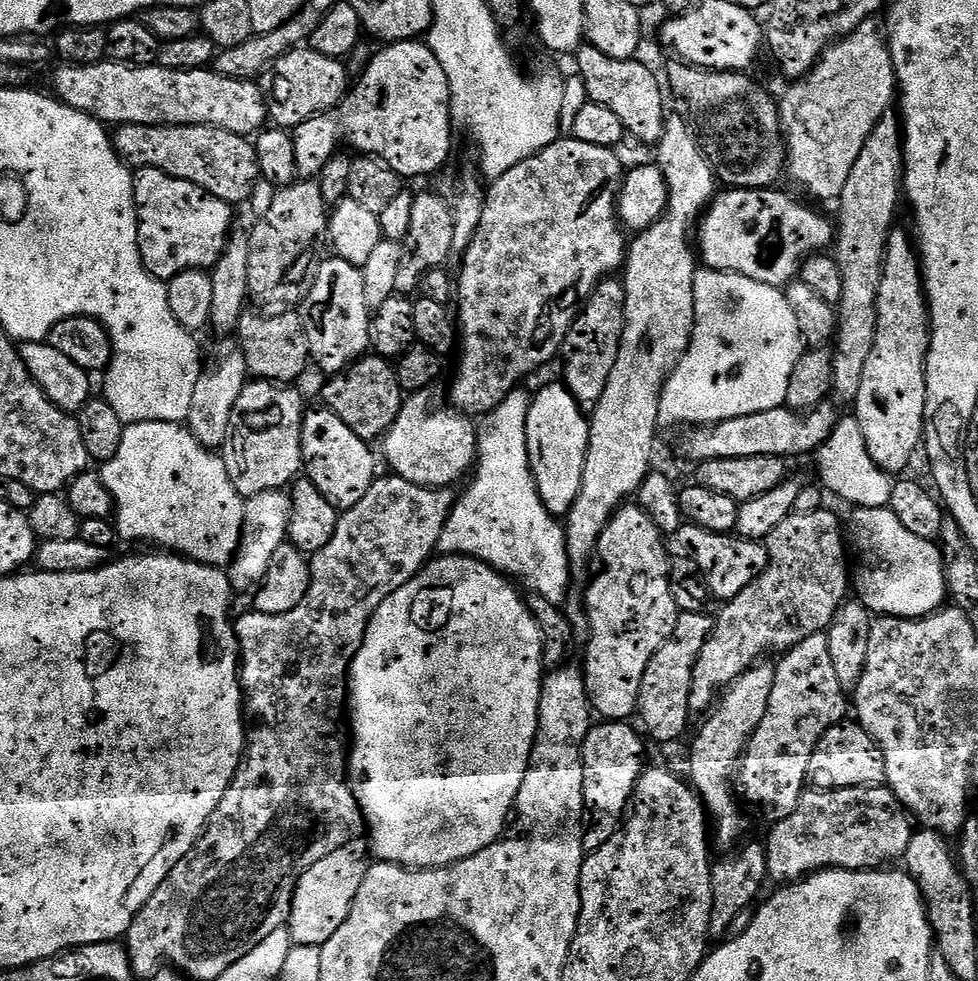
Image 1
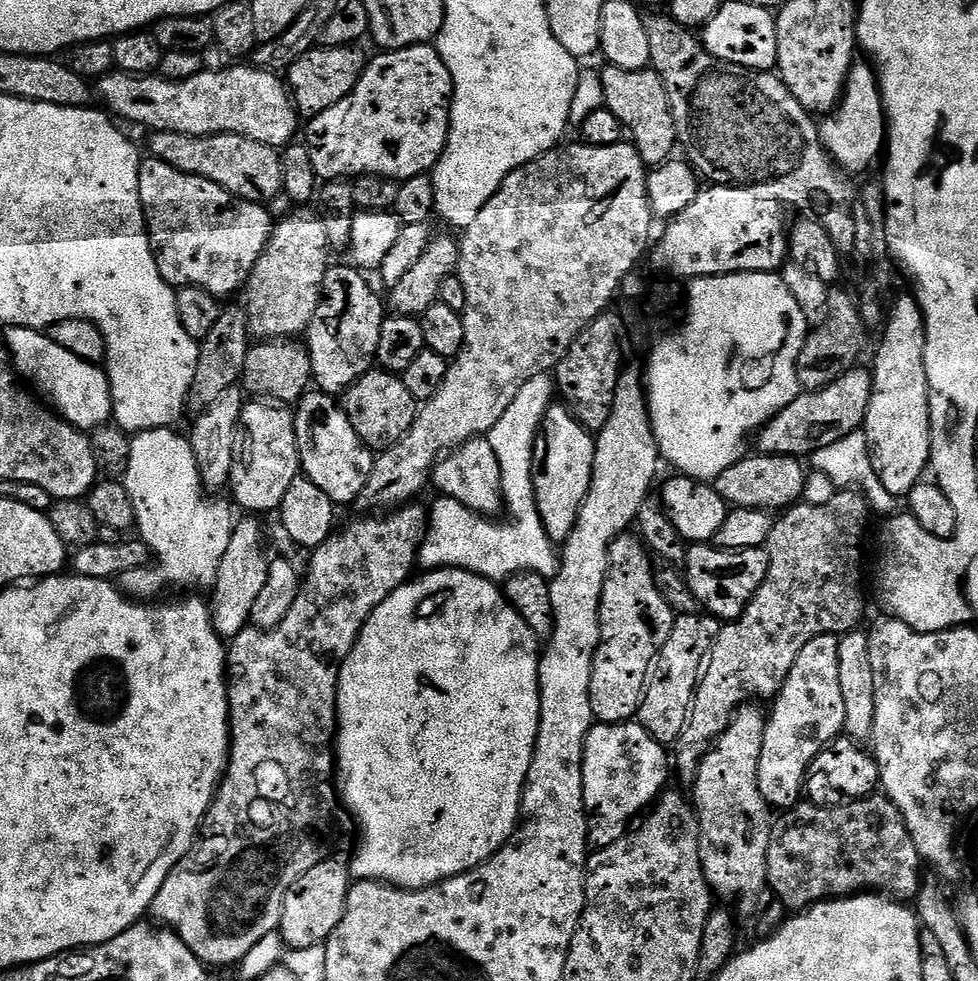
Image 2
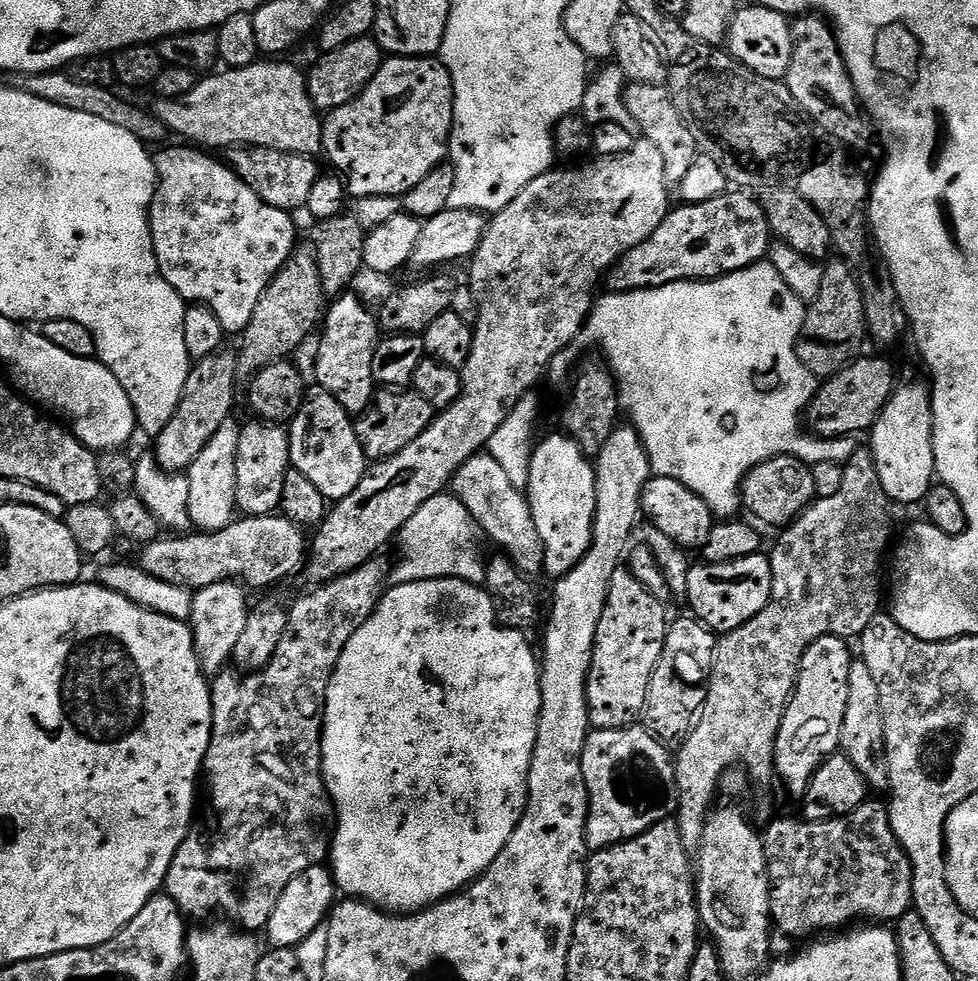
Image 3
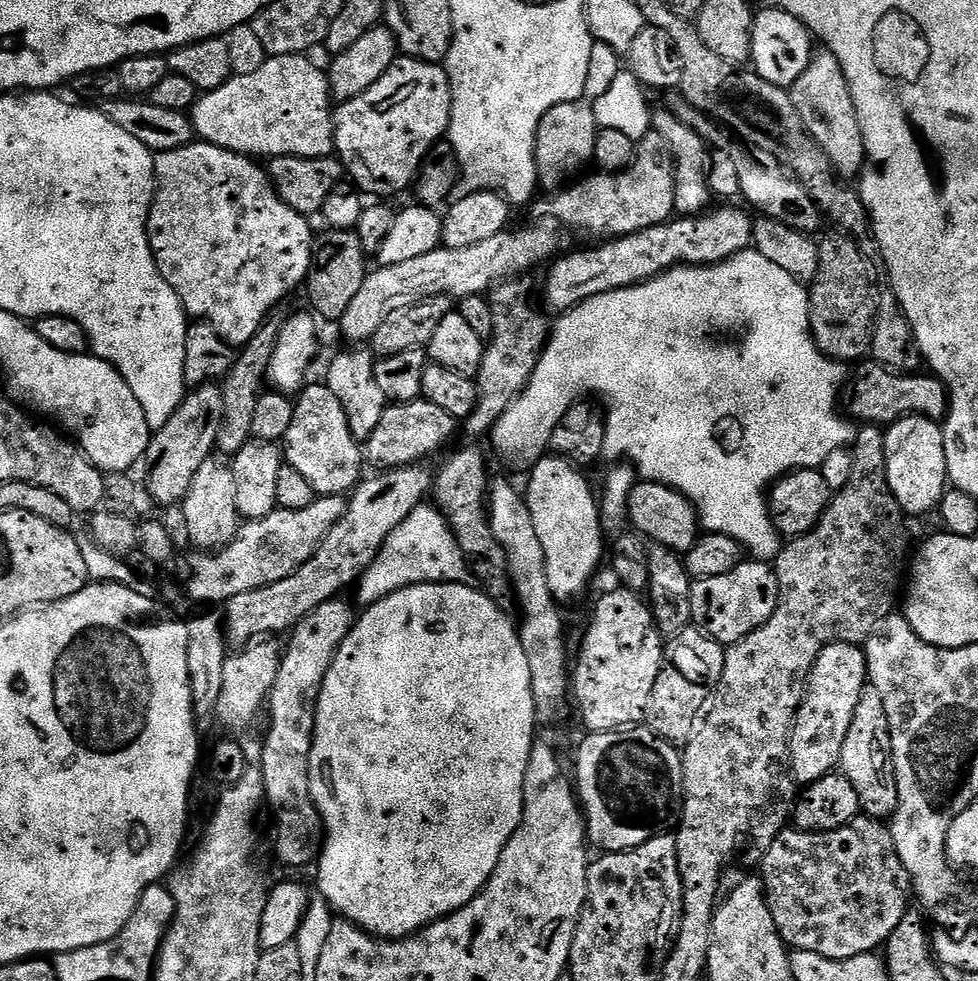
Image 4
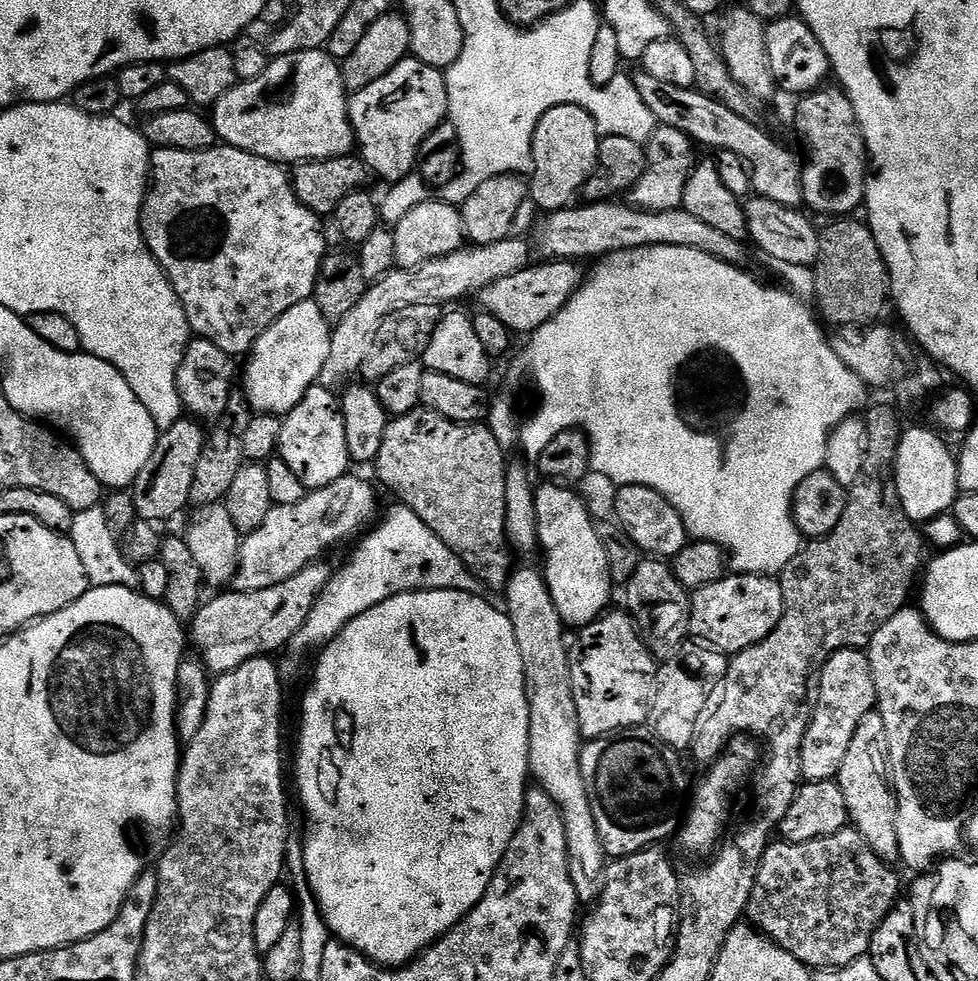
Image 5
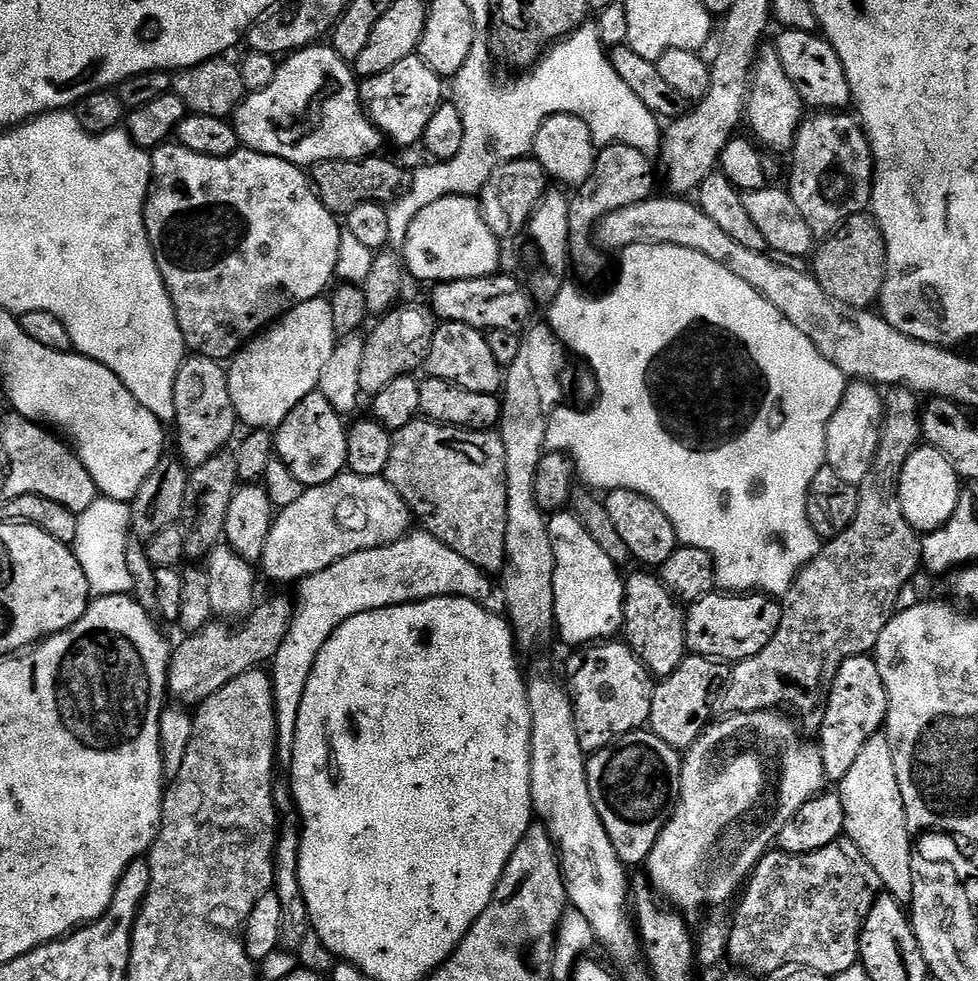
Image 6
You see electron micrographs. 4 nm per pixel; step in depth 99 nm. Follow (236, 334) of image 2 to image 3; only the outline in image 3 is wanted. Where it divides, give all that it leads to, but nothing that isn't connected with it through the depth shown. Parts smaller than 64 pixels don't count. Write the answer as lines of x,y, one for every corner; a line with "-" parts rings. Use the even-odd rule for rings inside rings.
228,346
221,347
219,352
195,361
189,367
178,410
174,410
174,418
166,422
166,430
162,430
154,438
154,455
162,470
177,474
187,473
194,458
198,458
198,454
202,452
202,446
206,446
206,442
218,432
218,426
222,426
222,422
233,415
232,403
236,400
236,383
236,352
228,349

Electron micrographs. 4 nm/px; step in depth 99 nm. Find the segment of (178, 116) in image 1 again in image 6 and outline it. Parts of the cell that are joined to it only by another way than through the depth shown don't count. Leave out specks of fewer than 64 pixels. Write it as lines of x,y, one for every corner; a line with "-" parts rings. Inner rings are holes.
309,46
293,51
291,55
277,67
276,73
274,74
274,82
270,82
270,86
266,86
266,90
247,93
244,101
236,107
230,123
232,127
236,129
241,145
243,145
247,151
261,152
267,156
277,156
286,162
301,166
315,166
322,162
330,162
331,160
364,160
367,156
375,156
381,151
380,140
382,141
382,133
380,129
372,123
372,120
368,117
368,113
364,110
364,103
360,101
360,84
358,83
358,77
355,71
350,67
349,61
341,58
331,46
320,47
321,46

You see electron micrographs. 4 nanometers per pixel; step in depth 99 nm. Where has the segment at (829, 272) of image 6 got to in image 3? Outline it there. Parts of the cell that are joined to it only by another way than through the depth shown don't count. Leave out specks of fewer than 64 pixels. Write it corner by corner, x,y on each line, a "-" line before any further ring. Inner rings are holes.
832,258
823,265
823,269
822,290
818,290
818,298
807,305
800,340
796,344
796,353
802,366
806,366
806,370
810,370
817,378
830,377
852,363
865,351
864,340
866,344
869,339
864,291
860,289
852,265
843,259

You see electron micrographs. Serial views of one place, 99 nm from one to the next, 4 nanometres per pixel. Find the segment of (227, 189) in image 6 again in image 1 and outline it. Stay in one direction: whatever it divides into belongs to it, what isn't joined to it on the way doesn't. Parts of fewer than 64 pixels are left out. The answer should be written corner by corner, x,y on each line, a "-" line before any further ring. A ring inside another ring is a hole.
157,168
135,169
132,185
138,218
138,246
146,270
165,282
182,270
210,270
223,254
228,238
234,231
233,205
214,198
202,186
174,178

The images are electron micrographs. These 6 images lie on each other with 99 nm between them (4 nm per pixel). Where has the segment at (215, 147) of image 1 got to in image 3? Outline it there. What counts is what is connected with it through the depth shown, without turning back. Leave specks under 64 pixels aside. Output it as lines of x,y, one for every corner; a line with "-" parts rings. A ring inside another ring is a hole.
237,146
227,149
226,163
233,168
270,206
280,208
284,212
295,213
296,208
303,209
310,198
310,190
314,182
322,175
321,169
316,169
315,159
312,156
300,156
296,152
283,152
273,148
253,148
251,146

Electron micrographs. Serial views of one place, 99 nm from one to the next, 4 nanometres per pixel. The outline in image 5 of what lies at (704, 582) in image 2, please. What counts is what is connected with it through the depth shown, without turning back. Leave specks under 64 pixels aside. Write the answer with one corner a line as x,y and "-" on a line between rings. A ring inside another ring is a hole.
728,574
713,584
693,591
690,596
689,633
701,645
717,652
735,654
762,642
782,622
784,599
779,579
772,576

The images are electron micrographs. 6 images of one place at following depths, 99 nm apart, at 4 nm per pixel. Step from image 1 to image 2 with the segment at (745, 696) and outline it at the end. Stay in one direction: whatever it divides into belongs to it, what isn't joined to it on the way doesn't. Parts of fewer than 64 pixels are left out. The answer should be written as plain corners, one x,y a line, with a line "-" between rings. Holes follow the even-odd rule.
749,702
732,713
724,733
701,758
696,779
690,785
690,799
700,821
698,850
704,877
717,897
736,900
734,912
740,918
751,917
757,911
768,888
766,854
770,850
774,812
760,793
758,782
766,723
765,709
763,712
760,708
759,703

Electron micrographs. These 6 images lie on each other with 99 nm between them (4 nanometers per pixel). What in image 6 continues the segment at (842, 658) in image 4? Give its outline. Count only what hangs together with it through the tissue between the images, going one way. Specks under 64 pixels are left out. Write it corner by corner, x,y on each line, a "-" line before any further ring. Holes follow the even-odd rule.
871,655
846,658
846,662
842,662
842,666
836,671
832,687
826,693
826,703
823,705
818,725
818,731
820,731
818,747
824,775
829,781
840,781
846,774
846,770
850,770
850,766
854,766
854,762
857,761
858,754
861,753
867,740
877,735
884,728
884,720
887,717
888,695
886,694
886,686
882,682
882,674
878,674
875,659

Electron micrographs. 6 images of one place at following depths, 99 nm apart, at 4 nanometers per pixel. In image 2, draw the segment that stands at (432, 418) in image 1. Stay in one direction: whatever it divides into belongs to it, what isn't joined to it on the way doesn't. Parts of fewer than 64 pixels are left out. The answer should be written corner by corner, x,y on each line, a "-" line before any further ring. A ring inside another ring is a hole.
487,438
467,440
459,448
437,459
436,467
430,477
431,487
437,488
441,497
462,502
471,512
479,512
481,516
495,517
496,511
504,504
501,470
494,446
490,446

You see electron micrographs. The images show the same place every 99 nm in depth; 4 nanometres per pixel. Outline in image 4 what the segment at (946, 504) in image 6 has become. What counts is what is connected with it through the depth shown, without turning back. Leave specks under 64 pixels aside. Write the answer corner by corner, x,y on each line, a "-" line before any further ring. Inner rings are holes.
904,416
887,425
884,432
886,446
886,474
894,498
909,517
920,516
939,509
940,500
949,487
946,466
944,429
925,416

